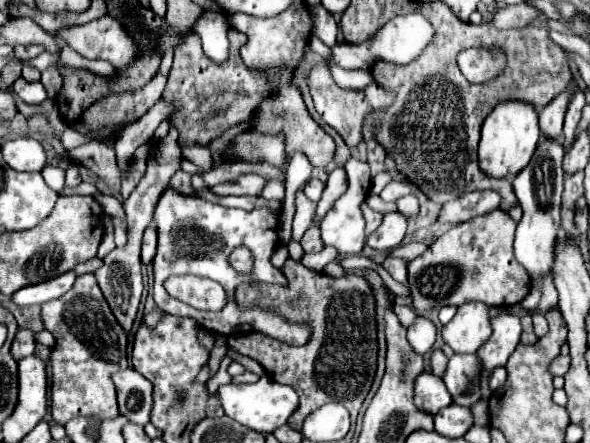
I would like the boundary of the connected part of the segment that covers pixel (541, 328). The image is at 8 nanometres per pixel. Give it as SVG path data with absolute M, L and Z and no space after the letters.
M534 310L534 314L530 312L530 316L532 316L532 320L534 320L534 332L536 332L536 336L538 336L538 338L546 336L546 332L548 332L548 322L546 322L544 314L538 312L538 310Z

